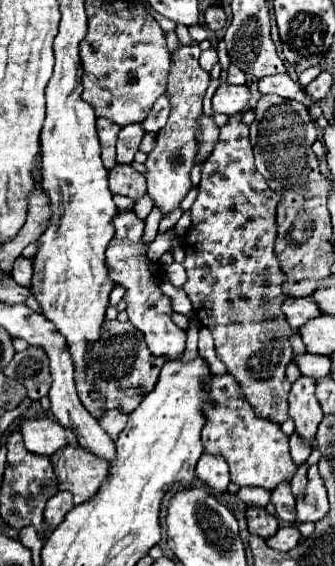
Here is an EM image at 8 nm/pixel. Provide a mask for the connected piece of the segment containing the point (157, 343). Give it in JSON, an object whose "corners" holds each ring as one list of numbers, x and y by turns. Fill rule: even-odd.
{"corners":[[126,211,126,213,116,215,114,227,116,227,116,235,106,251,106,259,108,259,110,277,116,281,116,285,126,287,124,301,128,303,128,307,126,307,128,319,136,329,140,329,144,333,144,341,154,357,180,359,186,349,186,331,182,331,180,327,176,327,172,323,170,299,154,283,154,277,156,277,156,273,160,273,160,267,158,267,158,263,152,263,146,257,148,247,142,243,144,221,140,221,134,211]]}

